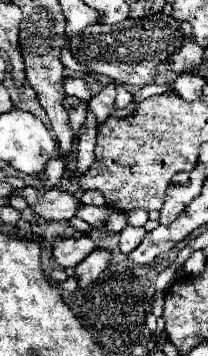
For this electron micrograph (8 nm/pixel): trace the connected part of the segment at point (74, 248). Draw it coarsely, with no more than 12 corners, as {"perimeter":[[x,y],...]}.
{"perimeter":[[90,236],[56,240],[52,256],[66,268],[82,262],[92,250]]}

